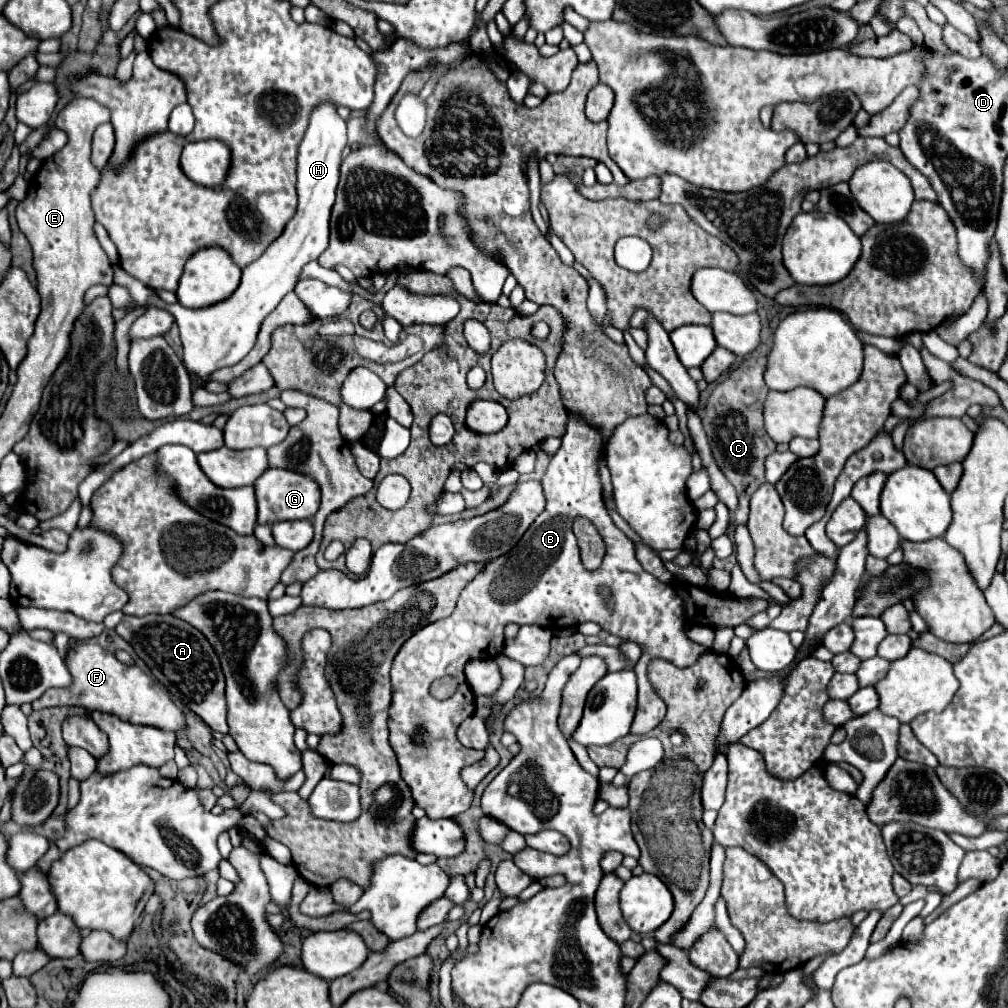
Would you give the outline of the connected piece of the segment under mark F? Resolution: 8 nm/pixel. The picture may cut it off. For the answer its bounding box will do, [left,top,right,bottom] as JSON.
[33,642,185,732]

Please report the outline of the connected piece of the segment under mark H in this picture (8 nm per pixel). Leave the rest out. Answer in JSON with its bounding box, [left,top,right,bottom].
[167,102,347,388]

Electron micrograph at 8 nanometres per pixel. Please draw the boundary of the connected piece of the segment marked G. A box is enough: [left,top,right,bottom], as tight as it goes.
[255,468,321,524]

